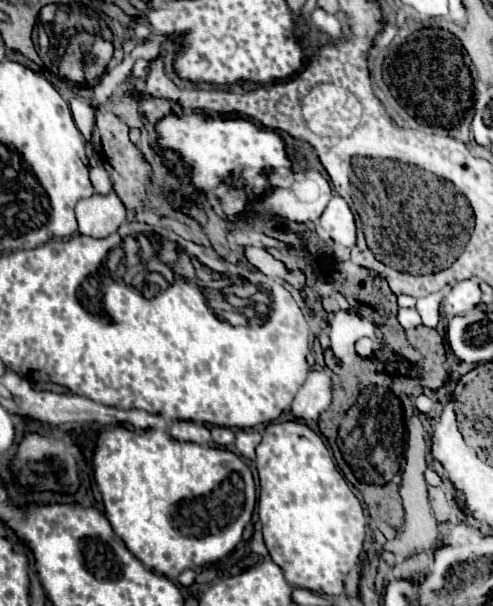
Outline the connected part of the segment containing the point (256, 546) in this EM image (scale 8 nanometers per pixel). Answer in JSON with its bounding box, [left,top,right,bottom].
[250,531,268,557]

